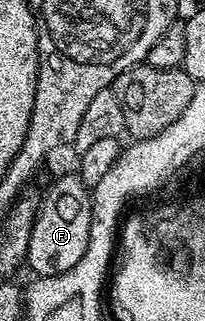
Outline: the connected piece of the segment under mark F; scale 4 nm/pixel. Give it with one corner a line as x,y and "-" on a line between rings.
79,175
64,176
61,180
56,180
48,188
48,193
43,193
40,209
34,222
34,230
30,234
28,243
28,255
26,257
27,267
32,267
36,271
37,277
57,276
74,266
86,254
86,246
90,238
90,222
92,221
92,198
90,189
80,181

